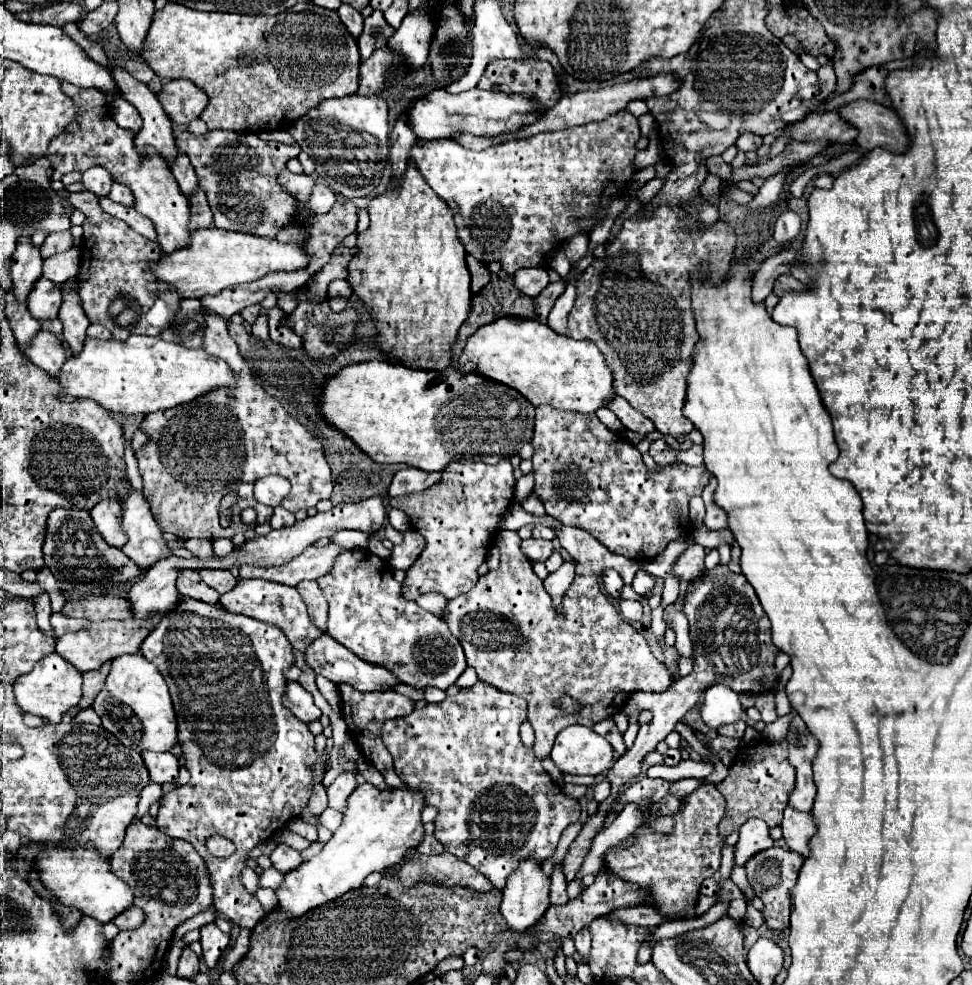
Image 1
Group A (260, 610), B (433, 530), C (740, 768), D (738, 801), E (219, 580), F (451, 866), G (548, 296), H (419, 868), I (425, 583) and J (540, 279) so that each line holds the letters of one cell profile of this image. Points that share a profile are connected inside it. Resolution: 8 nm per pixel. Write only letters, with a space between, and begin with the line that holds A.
A
B I
C D
E
F H
G
J

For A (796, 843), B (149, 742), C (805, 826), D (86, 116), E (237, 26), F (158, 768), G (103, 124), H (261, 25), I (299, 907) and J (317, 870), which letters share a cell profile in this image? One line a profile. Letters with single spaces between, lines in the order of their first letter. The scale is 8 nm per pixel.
A C
B
D G
E H
F
I J

